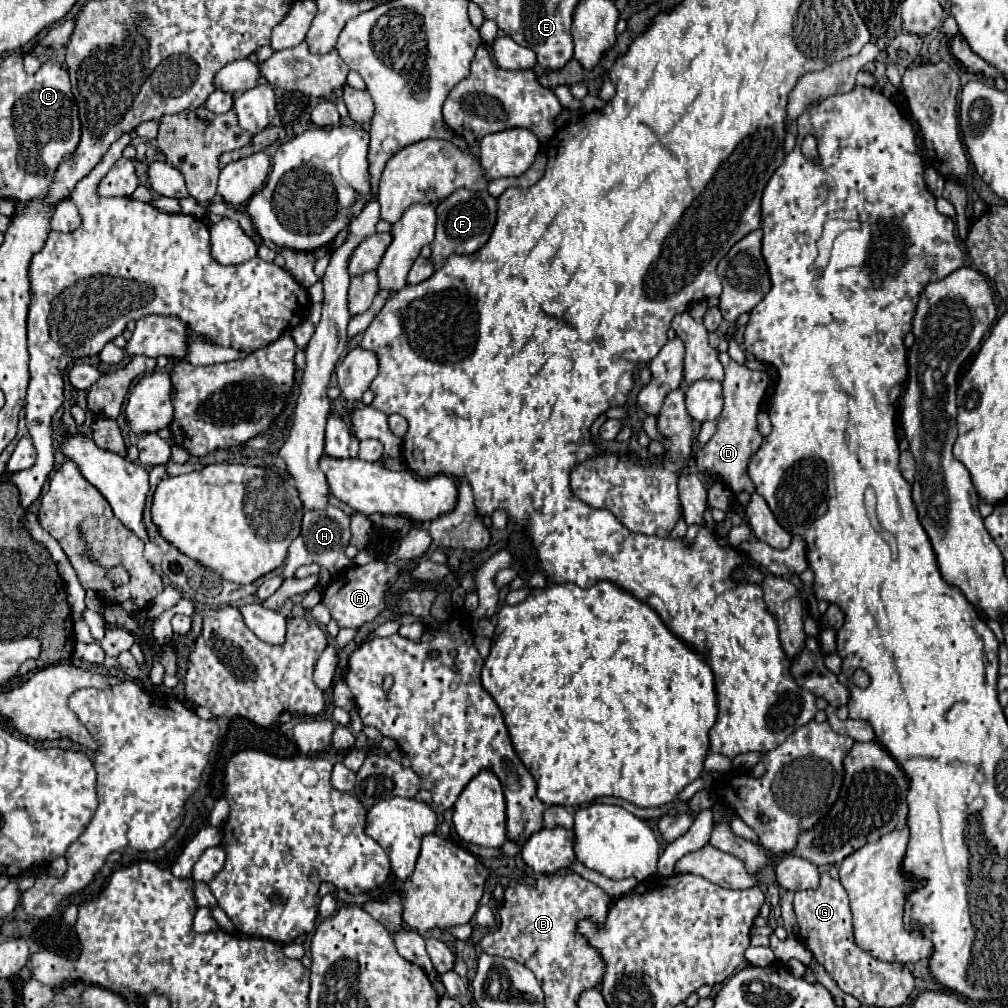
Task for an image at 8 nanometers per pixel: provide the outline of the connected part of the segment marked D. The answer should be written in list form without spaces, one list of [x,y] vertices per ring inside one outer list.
[[[726,352],[720,354],[720,362],[724,366],[724,408],[722,414],[718,418],[718,430],[716,434],[710,438],[710,442],[706,442],[706,446],[702,446],[696,454],[694,454],[694,462],[698,466],[698,470],[708,470],[712,474],[716,474],[734,494],[740,492],[754,492],[754,482],[748,476],[748,464],[752,454],[760,448],[762,444],[762,436],[756,430],[756,414],[758,414],[758,404],[766,392],[768,386],[768,376],[766,372],[752,372],[746,366],[736,364]]]

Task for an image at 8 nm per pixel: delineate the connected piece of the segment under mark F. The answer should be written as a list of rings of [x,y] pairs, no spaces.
[[[460,188],[454,194],[450,194],[446,200],[442,200],[436,208],[438,214],[438,226],[436,226],[436,238],[432,242],[432,264],[438,270],[444,262],[444,258],[448,254],[474,254],[476,250],[480,250],[492,230],[494,230],[494,222],[496,222],[496,198],[492,198],[488,192],[472,192],[468,188]]]

